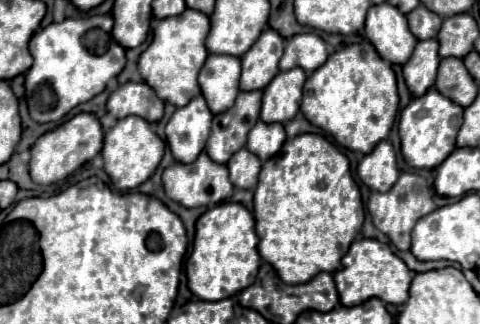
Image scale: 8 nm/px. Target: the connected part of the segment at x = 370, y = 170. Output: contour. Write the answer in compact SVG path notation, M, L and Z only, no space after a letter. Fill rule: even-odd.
M387 140L379 142L373 152L363 156L357 166L357 174L371 190L389 190L389 186L393 186L393 182L399 178L393 146Z

